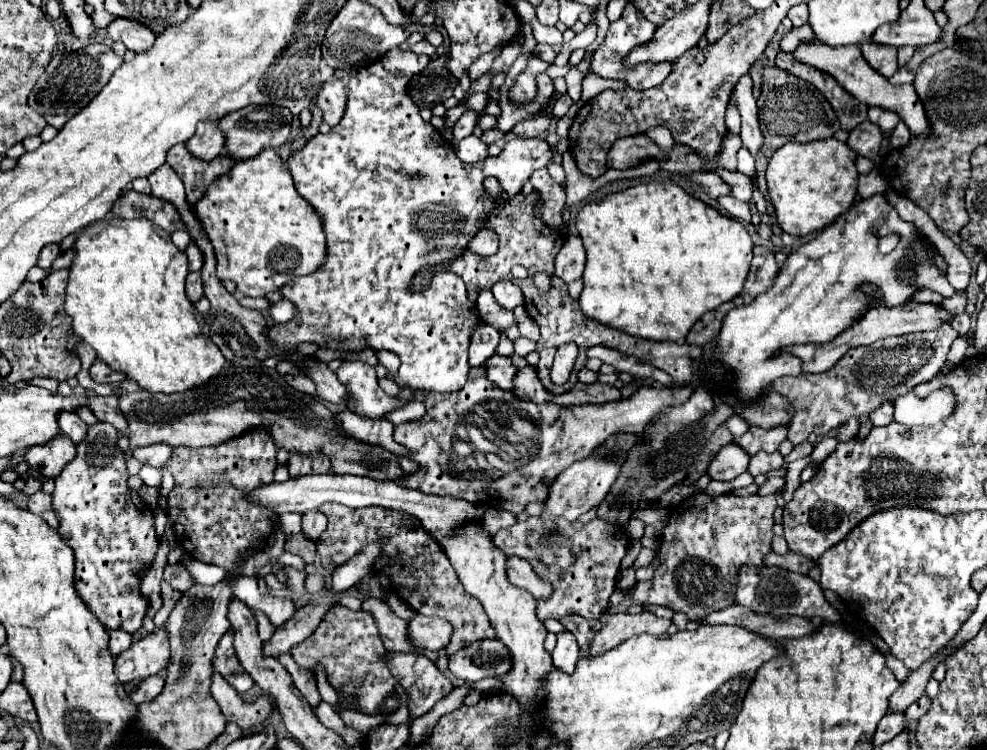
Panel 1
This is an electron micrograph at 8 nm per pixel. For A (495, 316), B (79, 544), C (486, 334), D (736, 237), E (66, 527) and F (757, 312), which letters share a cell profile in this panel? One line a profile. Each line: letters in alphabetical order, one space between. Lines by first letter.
A
B E
C
D
F

